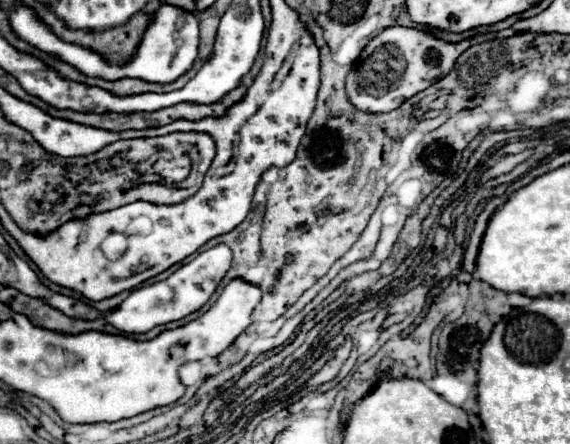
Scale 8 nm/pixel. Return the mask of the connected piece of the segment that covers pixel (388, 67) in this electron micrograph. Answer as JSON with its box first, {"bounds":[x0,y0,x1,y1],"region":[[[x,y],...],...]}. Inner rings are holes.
{"bounds":[346,27,492,113],"region":[[[386,27],[380,35],[376,35],[362,59],[354,65],[346,79],[346,93],[352,101],[352,105],[366,113],[388,113],[392,109],[398,109],[406,99],[416,95],[418,91],[424,91],[438,79],[450,73],[460,53],[464,53],[470,45],[484,41],[492,37],[488,35],[476,35],[472,39],[464,39],[460,43],[448,43],[444,39],[438,39],[426,31],[418,31],[412,27]]]}

